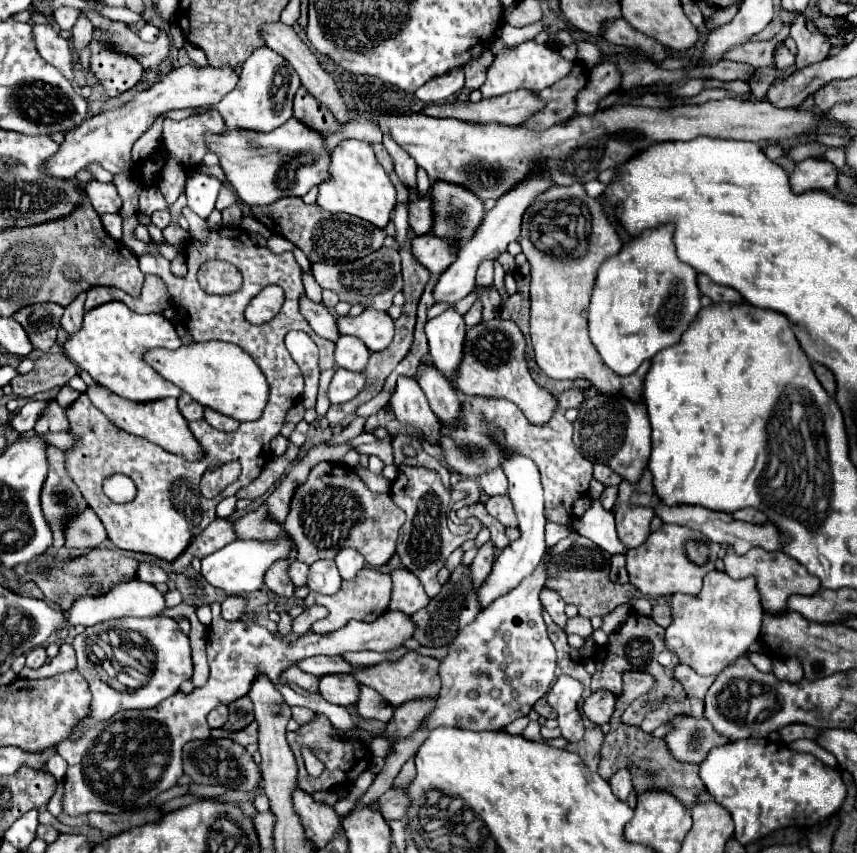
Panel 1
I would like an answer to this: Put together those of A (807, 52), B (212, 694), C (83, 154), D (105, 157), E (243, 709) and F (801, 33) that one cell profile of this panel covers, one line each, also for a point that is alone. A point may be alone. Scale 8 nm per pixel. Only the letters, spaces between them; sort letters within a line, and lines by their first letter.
A F
B
C D
E

